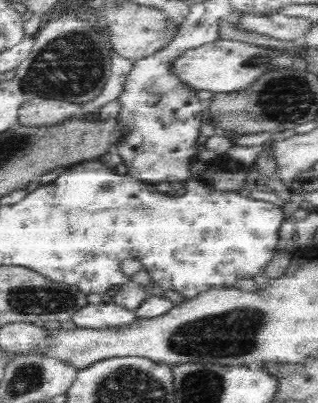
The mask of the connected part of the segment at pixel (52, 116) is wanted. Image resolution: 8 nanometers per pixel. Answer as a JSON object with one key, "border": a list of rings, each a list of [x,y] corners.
{"border":[[[34,97],[20,105],[17,120],[20,125],[56,125],[70,117],[82,118],[82,106],[58,99]]]}

